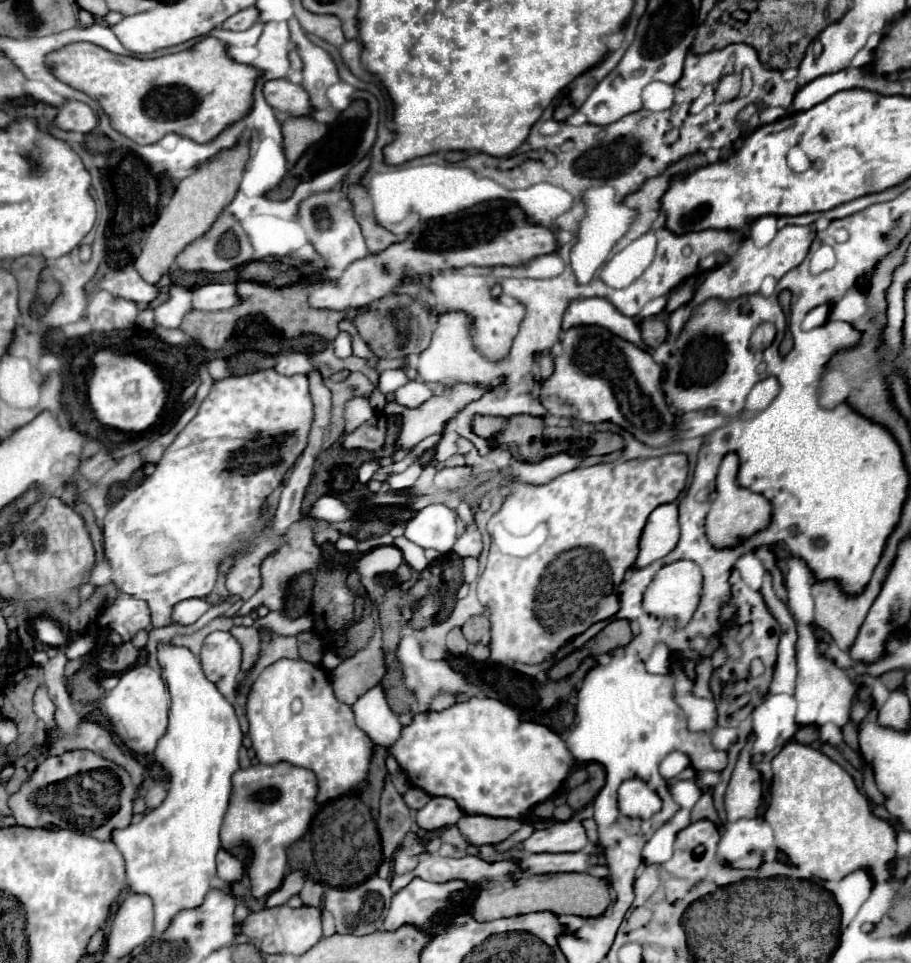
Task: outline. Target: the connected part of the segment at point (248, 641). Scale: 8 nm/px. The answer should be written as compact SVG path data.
M252 625L252 627L232 627L230 633L240 641L242 645L242 671L248 673L256 661L258 661L258 655L260 655L260 627L258 625Z

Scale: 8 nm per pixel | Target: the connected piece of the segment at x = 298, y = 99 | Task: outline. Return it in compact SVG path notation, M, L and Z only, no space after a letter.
M286 79L268 81L264 85L264 97L270 107L288 113L290 117L310 117L312 103L310 95L302 85L294 85Z

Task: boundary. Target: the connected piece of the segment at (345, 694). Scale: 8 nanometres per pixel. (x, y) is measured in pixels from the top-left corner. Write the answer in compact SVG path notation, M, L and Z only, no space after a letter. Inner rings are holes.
M378 633L378 637L372 637L372 645L368 643L368 657L362 657L364 651L360 655L354 655L350 659L346 659L342 665L338 665L332 673L330 673L330 681L334 687L334 695L342 701L352 705L362 693L366 693L366 689L378 685L386 673L386 661L384 661L384 651L382 651L382 637Z

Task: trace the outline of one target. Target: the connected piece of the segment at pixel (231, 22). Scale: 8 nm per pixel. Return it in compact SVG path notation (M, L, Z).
M250 7L250 9L244 9L242 13L236 13L234 17L230 17L222 27L224 27L224 29L230 29L230 31L246 31L246 29L250 29L258 19L260 19L258 7Z

